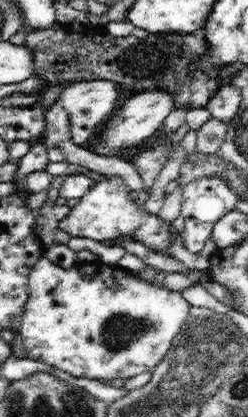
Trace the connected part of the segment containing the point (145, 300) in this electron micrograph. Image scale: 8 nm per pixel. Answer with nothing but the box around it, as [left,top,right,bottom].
[20,256,190,379]

